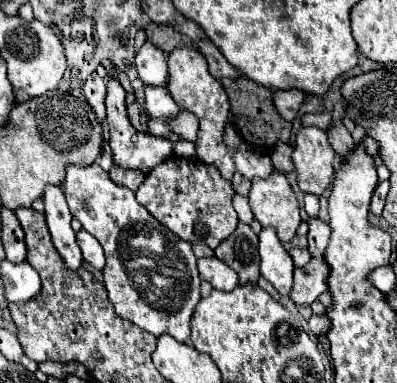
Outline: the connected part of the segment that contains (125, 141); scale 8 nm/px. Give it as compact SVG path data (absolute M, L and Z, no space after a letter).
M108 77L106 89L108 89L108 93L106 93L106 123L108 123L108 129L110 129L110 147L112 147L114 163L120 165L120 167L126 167L126 169L142 169L144 173L148 173L148 171L152 171L152 167L156 167L164 159L172 157L174 155L172 141L168 141L164 137L138 133L132 127L132 123L126 117L126 103L124 103L126 91L120 85L118 77Z

